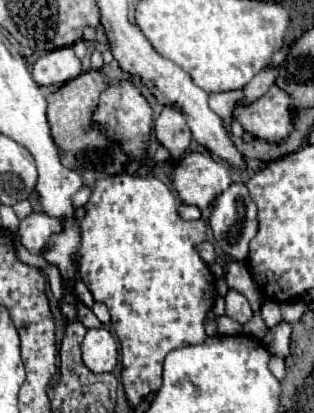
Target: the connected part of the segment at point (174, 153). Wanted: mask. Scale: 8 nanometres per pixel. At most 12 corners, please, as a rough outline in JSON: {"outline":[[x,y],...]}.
{"outline":[[164,107],[154,121],[160,145],[176,163],[192,135],[180,111]]}

